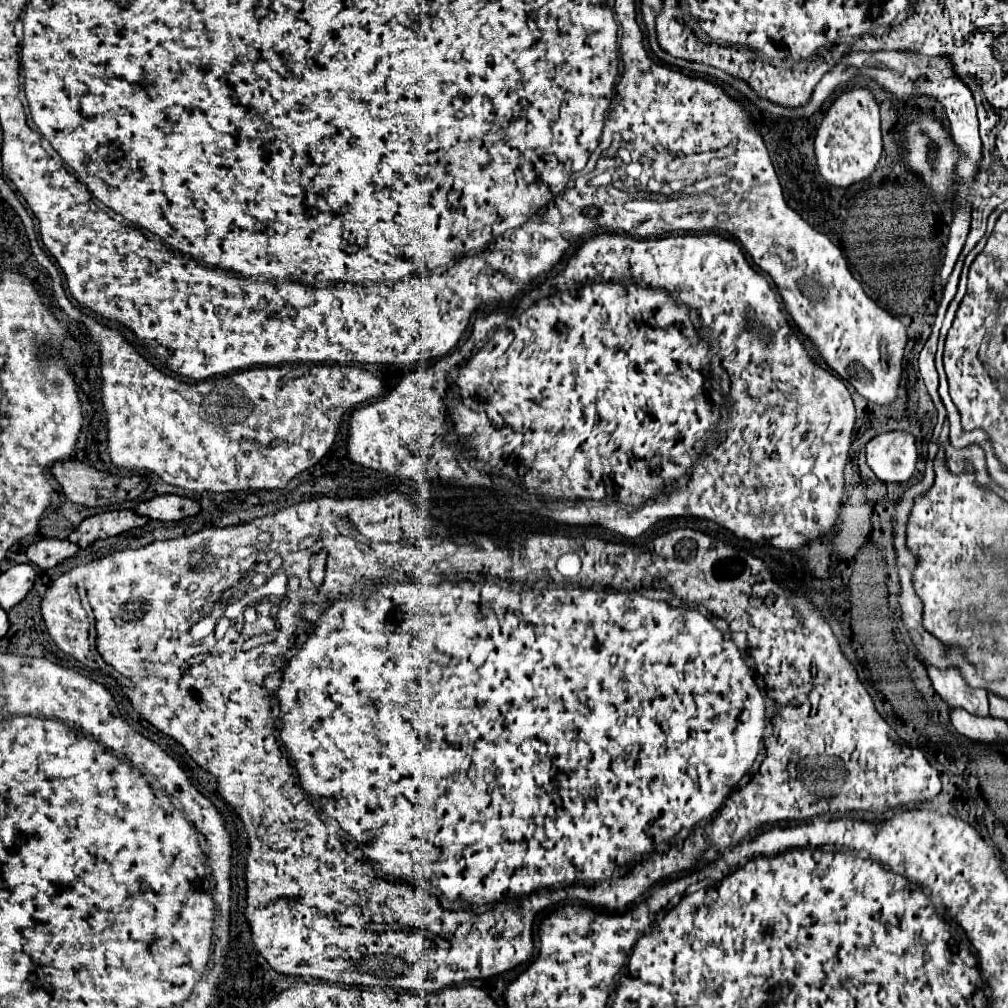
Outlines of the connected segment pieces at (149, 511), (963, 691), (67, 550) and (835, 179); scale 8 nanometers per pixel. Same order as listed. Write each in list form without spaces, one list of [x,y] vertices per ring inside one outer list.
[[[170,493],[142,501],[136,507],[138,515],[146,515],[150,519],[160,519],[160,521],[180,521],[184,517],[196,515],[198,511],[200,511],[200,503],[196,499],[170,495]]]
[[[928,665],[926,669],[932,687],[948,703],[948,707],[962,707],[972,715],[988,715],[986,691],[970,687],[958,667],[948,665],[944,669],[936,669],[934,665]]]
[[[42,539],[28,547],[26,555],[30,563],[38,565],[40,569],[50,569],[58,565],[62,559],[72,557],[78,551],[78,545],[70,543],[68,539]]]
[[[862,87],[850,89],[830,105],[816,133],[814,153],[824,181],[830,181],[830,185],[838,185],[838,189],[846,189],[858,181],[868,179],[874,173],[882,155],[882,137],[878,103],[874,101],[870,91]]]

